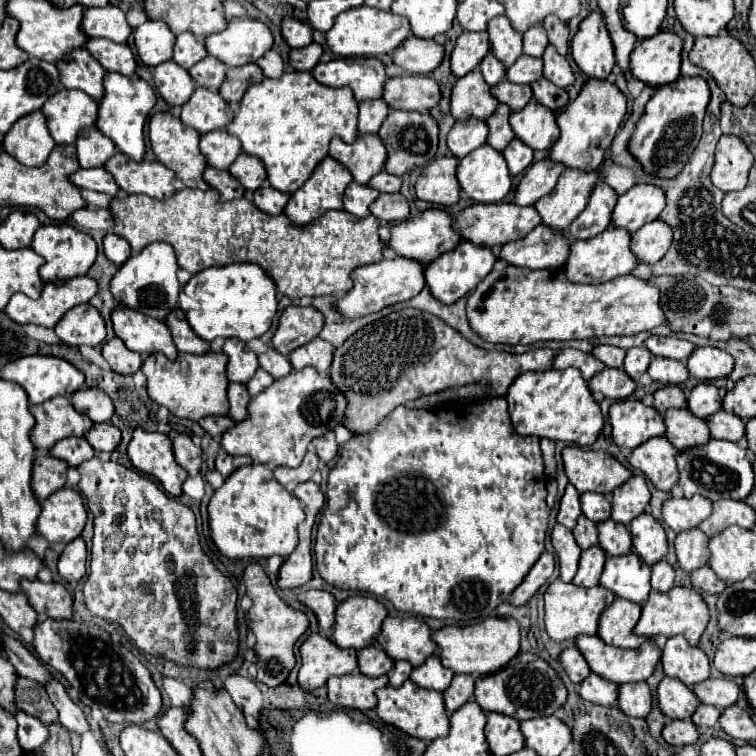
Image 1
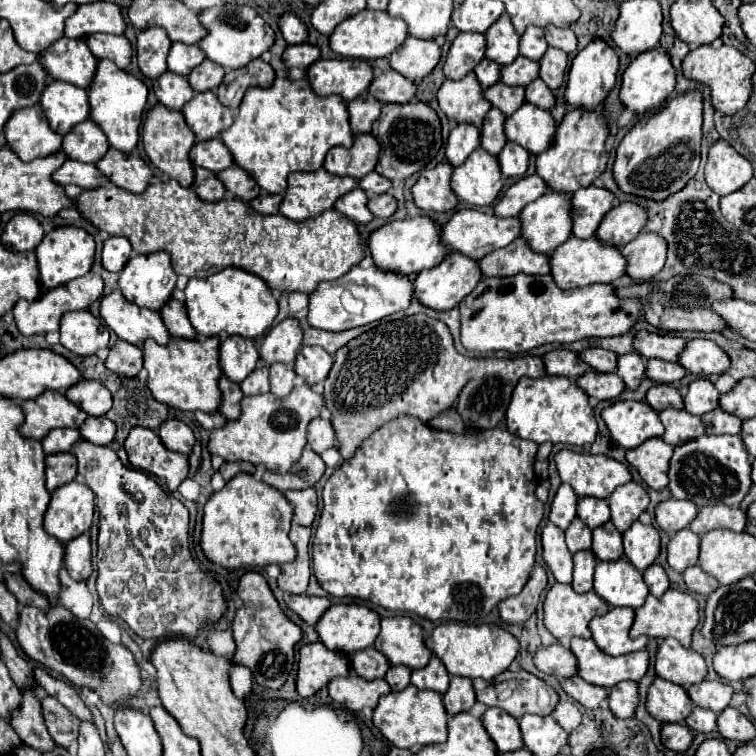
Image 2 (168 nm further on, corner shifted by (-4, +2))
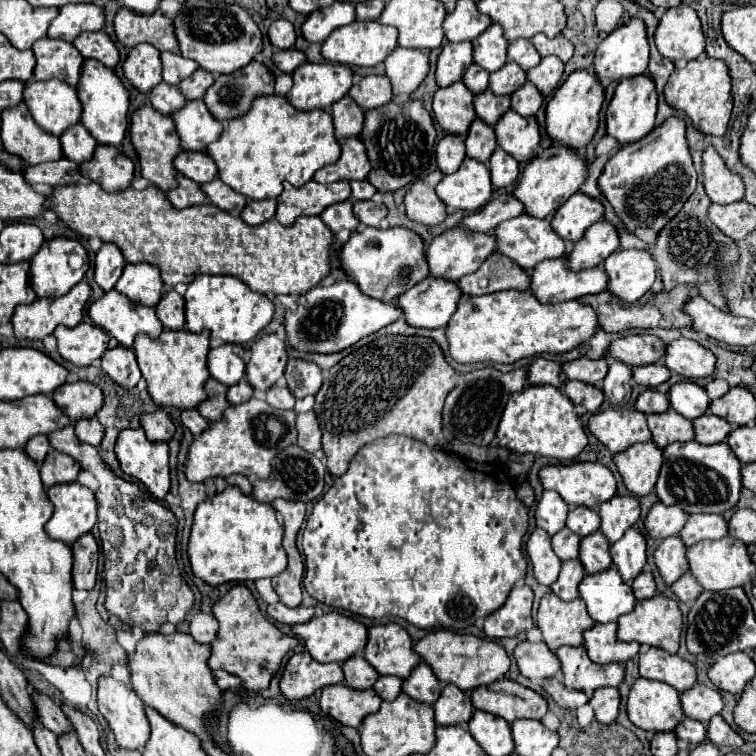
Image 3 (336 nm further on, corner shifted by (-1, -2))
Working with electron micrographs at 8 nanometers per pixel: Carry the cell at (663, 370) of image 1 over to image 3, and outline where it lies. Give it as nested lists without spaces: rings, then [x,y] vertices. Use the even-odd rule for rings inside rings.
[[[653,362],[647,366],[635,366],[635,368],[631,368],[631,372],[633,372],[633,382],[637,382],[645,388],[655,388],[671,376],[669,368],[663,362]]]

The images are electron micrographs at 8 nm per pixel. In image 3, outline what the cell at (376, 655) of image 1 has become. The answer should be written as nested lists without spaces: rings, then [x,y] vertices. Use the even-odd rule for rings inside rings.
[[[353,656],[353,658],[345,660],[343,674],[345,674],[345,684],[349,688],[355,688],[355,690],[373,688],[373,684],[379,678],[377,670],[363,656]]]

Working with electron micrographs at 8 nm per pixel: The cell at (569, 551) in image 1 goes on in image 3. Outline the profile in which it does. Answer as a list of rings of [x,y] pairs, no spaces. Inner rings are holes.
[[[535,528],[527,540],[527,556],[533,564],[533,576],[539,584],[551,586],[561,570],[561,560],[551,550],[551,538],[545,530]]]

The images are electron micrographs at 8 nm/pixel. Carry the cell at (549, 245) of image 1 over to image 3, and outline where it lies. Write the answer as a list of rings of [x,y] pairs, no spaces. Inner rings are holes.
[[[491,254],[485,264],[471,276],[463,276],[457,282],[461,294],[483,296],[501,290],[527,290],[529,276],[501,254]]]

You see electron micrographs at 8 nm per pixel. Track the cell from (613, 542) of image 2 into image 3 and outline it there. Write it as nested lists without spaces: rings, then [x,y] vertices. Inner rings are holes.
[[[593,532],[591,536],[585,536],[579,546],[579,560],[583,564],[585,574],[597,574],[611,566],[609,556],[609,542],[601,532]]]

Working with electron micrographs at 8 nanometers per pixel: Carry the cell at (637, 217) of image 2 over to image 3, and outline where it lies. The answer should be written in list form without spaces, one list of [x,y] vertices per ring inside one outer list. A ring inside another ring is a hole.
[[[599,220],[597,224],[585,230],[585,236],[579,242],[573,242],[571,252],[565,256],[567,268],[577,272],[599,266],[617,248],[619,248],[619,236],[615,226],[611,226],[605,220]]]

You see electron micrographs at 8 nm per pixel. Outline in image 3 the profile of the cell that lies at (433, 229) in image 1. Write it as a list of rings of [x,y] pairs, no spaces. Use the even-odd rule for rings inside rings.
[[[363,228],[349,236],[337,252],[341,270],[357,282],[361,292],[381,302],[393,302],[417,282],[429,276],[429,266],[423,252],[423,240],[409,228]]]

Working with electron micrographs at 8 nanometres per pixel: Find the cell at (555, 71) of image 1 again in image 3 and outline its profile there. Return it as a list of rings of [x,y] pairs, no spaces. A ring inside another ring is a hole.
[[[545,56],[539,66],[527,70],[527,80],[537,86],[543,96],[551,96],[563,78],[563,62],[557,56]]]

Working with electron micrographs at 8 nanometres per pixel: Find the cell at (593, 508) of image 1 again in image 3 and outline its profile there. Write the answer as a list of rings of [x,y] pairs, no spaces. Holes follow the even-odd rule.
[[[579,506],[579,508],[569,510],[567,528],[569,528],[571,532],[575,532],[577,536],[581,536],[581,538],[597,532],[597,530],[599,530],[599,524],[601,524],[599,514],[597,514],[595,510],[591,510],[591,508]]]

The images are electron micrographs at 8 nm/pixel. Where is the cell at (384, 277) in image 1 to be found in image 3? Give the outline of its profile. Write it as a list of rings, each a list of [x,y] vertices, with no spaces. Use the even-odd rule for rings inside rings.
[[[341,280],[335,282],[329,288],[317,286],[309,292],[301,294],[297,300],[297,308],[285,310],[285,342],[299,352],[317,352],[317,354],[333,354],[341,352],[361,338],[375,334],[377,330],[393,324],[401,318],[401,310],[393,304],[385,304],[379,300],[373,300],[371,296],[365,296],[355,282]],[[345,310],[345,316],[343,316]]]

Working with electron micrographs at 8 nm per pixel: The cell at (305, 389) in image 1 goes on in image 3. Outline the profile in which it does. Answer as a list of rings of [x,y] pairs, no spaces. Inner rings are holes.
[[[259,398],[229,406],[221,420],[209,422],[207,432],[193,438],[185,460],[185,478],[189,482],[205,482],[209,478],[231,474],[267,478],[271,472],[269,464],[277,452],[295,442],[295,416],[293,410],[275,410]]]

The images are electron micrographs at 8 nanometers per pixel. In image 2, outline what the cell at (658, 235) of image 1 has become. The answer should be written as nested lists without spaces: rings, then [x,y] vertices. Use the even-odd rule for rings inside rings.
[[[640,232],[632,242],[622,246],[622,254],[628,260],[628,276],[634,280],[648,280],[656,276],[666,262],[668,242],[656,232]]]

